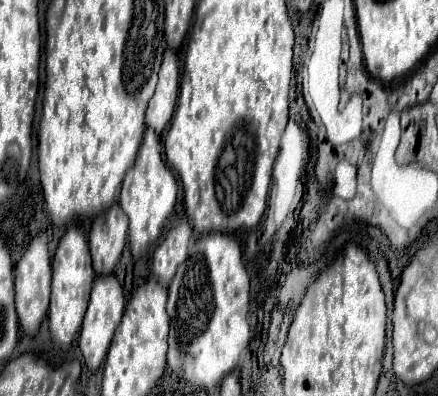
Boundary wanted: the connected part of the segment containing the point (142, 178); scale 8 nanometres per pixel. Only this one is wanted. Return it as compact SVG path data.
M146 129L136 165L126 173L118 201L120 209L128 215L128 241L130 241L130 251L136 259L146 255L146 251L162 235L162 229L174 211L176 195L178 195L178 183L172 171L162 161L162 141L152 129Z

